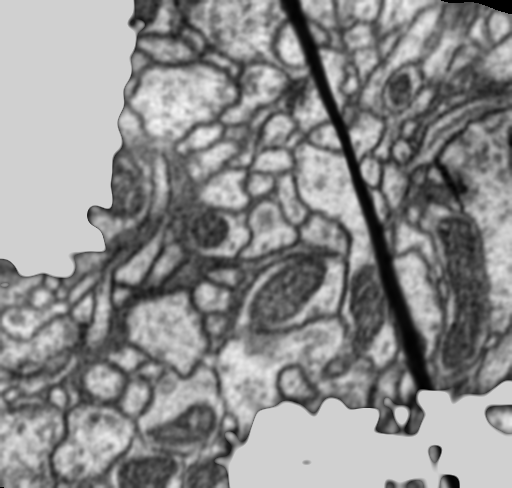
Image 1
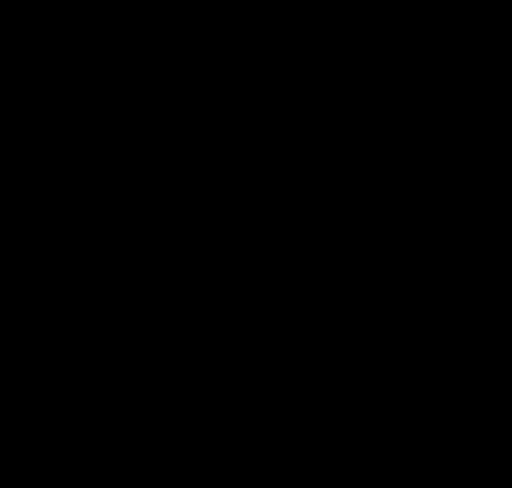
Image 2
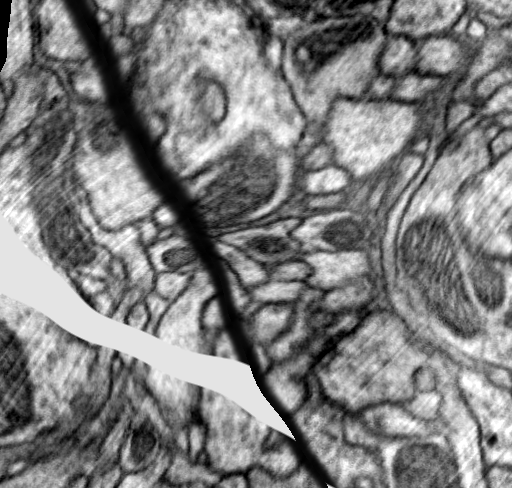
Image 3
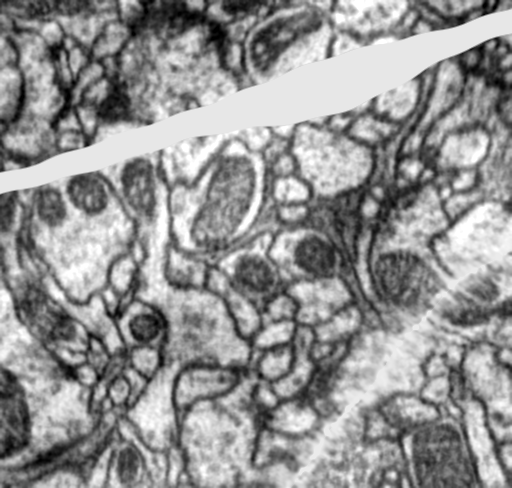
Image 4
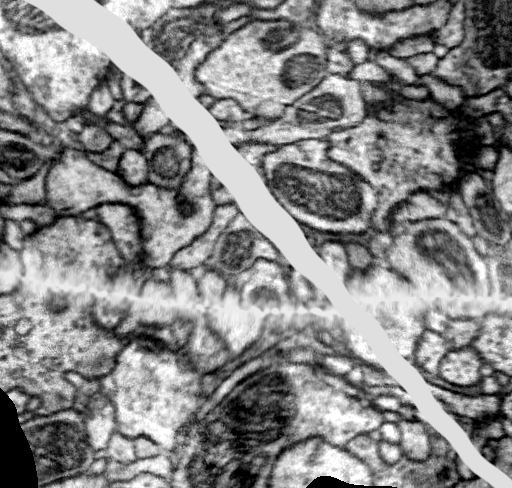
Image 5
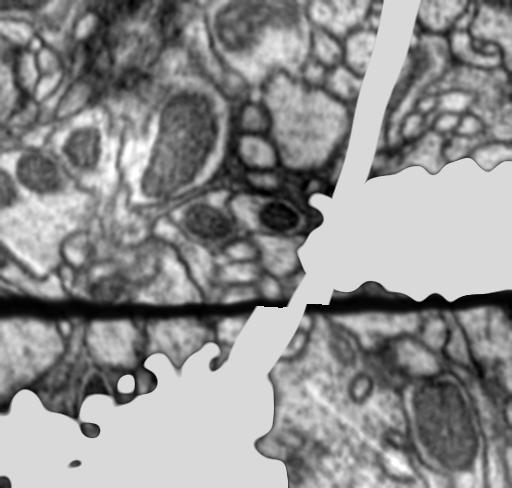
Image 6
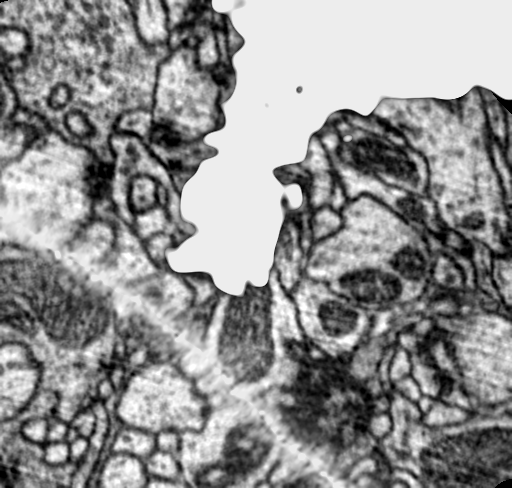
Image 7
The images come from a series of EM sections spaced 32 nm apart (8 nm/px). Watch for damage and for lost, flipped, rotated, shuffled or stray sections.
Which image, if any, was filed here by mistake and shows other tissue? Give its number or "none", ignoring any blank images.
none

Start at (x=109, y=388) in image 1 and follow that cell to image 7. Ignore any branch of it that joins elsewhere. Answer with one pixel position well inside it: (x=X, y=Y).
(x=122, y=474)

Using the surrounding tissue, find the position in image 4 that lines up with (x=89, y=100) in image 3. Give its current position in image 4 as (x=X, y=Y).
(x=19, y=158)

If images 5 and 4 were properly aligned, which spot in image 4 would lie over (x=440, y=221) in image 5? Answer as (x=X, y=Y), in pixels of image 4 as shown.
(x=246, y=48)

